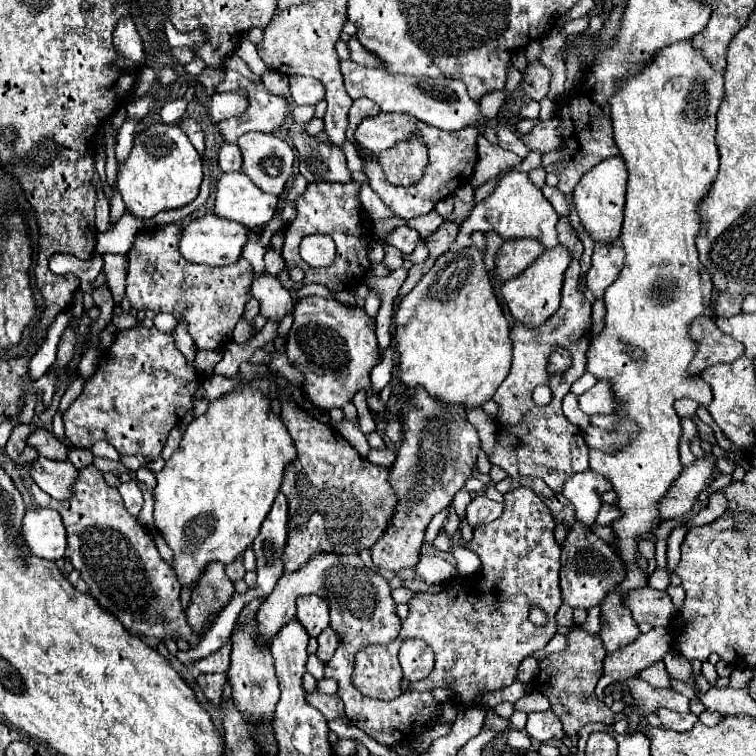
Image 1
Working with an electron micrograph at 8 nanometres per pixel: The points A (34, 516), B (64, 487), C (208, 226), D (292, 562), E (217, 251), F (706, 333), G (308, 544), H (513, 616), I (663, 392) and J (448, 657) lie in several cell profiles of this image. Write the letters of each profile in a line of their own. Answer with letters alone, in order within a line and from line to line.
A
B
C E
D G
F
H J
I

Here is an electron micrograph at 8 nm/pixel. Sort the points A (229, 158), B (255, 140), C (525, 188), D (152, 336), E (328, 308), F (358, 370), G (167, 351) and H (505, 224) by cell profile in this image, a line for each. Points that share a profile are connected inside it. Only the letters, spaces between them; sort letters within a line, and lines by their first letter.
A
B
C H
D G
E F

